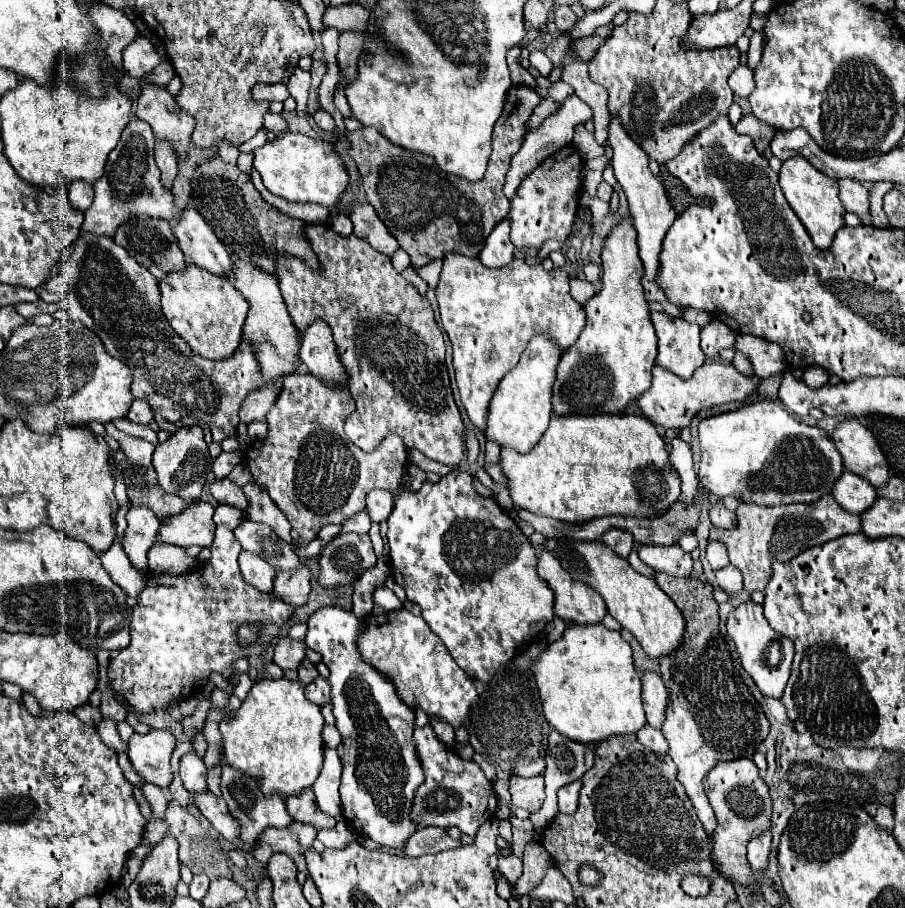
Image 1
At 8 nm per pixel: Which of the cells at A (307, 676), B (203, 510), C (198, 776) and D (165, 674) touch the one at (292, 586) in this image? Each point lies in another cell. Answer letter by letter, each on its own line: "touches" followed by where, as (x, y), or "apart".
A: apart
B: apart
C: apart
D: touches (283, 599)

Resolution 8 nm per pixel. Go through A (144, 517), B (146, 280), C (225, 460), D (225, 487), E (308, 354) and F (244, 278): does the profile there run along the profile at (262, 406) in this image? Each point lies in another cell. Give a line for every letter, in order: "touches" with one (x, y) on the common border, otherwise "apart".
A: apart
B: touches (245, 397)
C: apart
D: apart
E: apart
F: touches (274, 383)

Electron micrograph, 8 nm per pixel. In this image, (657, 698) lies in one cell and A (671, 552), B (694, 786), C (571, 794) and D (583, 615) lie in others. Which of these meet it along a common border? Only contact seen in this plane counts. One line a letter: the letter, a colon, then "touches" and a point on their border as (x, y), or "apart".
A: apart
B: touches (667, 699)
C: apart
D: apart

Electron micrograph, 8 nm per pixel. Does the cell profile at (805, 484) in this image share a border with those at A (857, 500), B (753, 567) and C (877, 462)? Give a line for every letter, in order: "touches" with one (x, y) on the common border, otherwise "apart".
A: touches (835, 481)
B: touches (784, 504)
C: touches (838, 451)

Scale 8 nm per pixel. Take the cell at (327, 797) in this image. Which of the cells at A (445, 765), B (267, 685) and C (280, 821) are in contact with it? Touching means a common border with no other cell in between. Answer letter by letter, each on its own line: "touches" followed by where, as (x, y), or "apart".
A: apart
B: touches (320, 768)
C: apart

